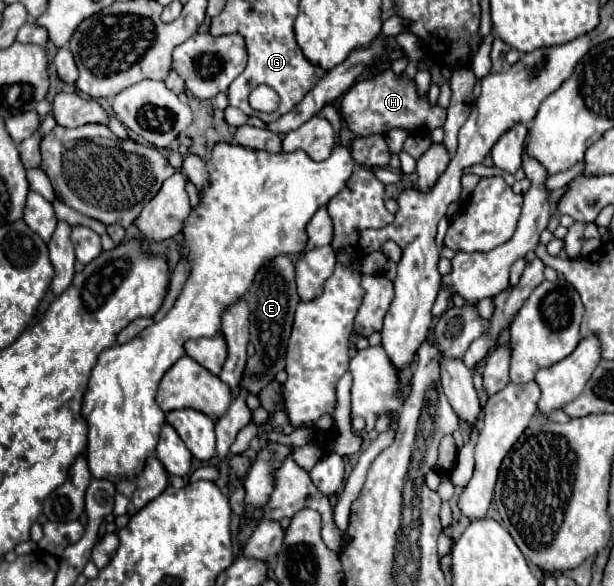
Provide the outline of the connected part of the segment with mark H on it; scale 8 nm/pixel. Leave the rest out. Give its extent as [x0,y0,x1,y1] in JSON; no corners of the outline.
[340,70,446,136]

